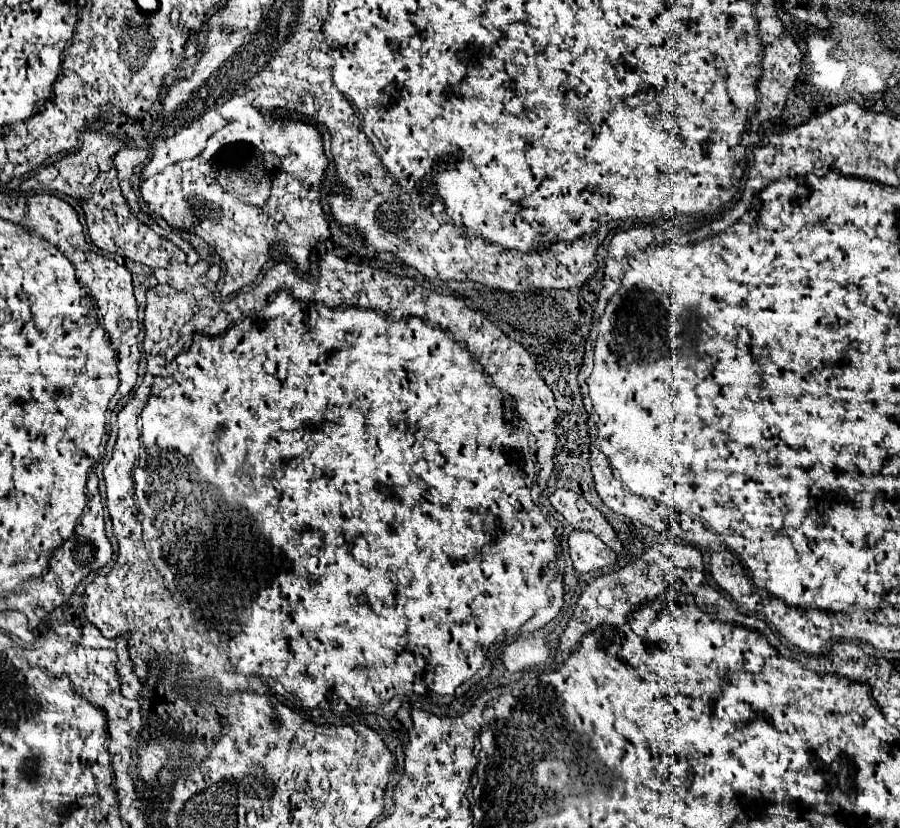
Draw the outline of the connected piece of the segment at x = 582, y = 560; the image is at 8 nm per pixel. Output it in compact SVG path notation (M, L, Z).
M572 531L568 537L570 557L578 573L592 573L598 569L612 567L618 559L612 549L608 549L596 535L584 531Z

